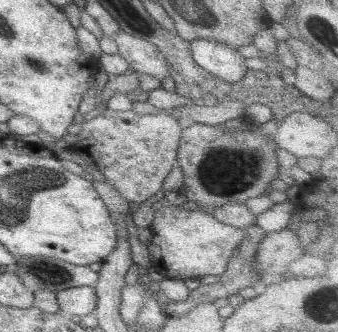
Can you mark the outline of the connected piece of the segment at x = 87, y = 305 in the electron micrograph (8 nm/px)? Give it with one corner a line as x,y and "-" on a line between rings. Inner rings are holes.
77,286
56,293
59,312
66,316
92,314
96,307
96,294
92,286

